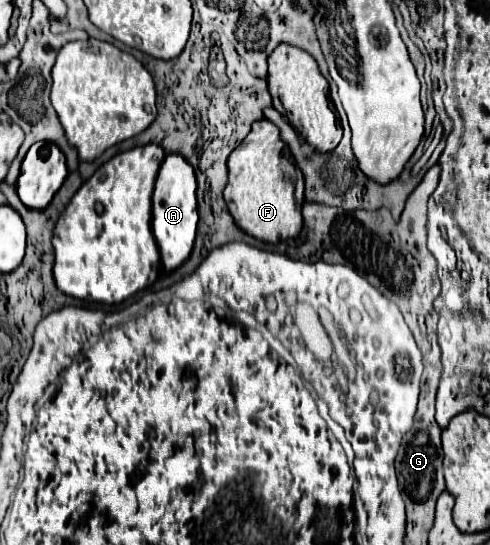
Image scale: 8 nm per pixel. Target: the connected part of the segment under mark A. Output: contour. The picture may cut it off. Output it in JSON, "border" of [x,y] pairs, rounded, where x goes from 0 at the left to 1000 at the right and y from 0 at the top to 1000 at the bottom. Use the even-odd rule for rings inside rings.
{"border":[[[347,283],[327,305],[310,356],[310,429],[327,459],[331,492],[339,499],[359,495],[388,470],[400,433],[400,411],[404,411],[404,374],[400,374],[396,312],[371,286]]]}

